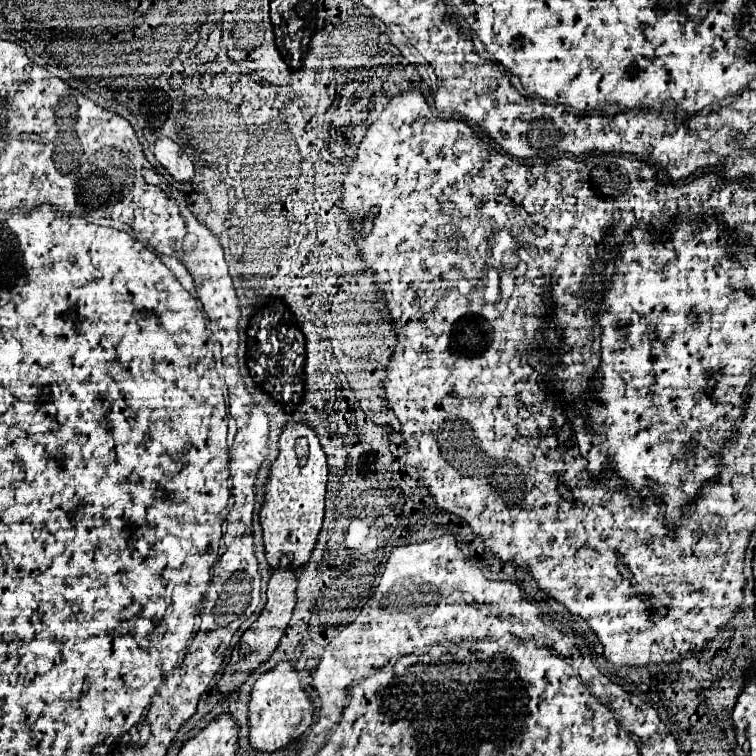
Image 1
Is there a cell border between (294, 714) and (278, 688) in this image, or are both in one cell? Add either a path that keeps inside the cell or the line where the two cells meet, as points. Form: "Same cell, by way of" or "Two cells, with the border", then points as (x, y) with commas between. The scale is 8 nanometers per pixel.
Same cell, by way of (291, 698)

